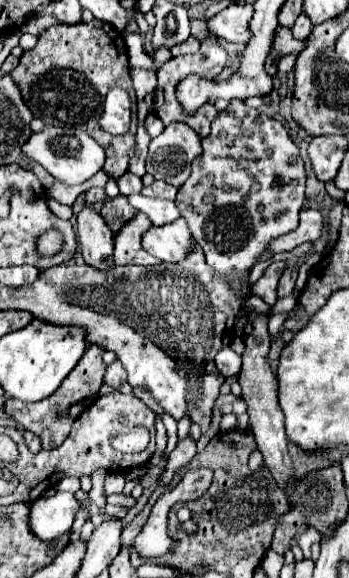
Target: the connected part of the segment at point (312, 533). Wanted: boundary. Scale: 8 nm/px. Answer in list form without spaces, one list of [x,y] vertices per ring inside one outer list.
[[[308,528],[308,530],[300,536],[300,540],[298,540],[298,544],[300,544],[302,552],[304,552],[304,558],[310,558],[310,546],[312,546],[314,542],[320,542],[320,534],[318,534],[316,528]]]

